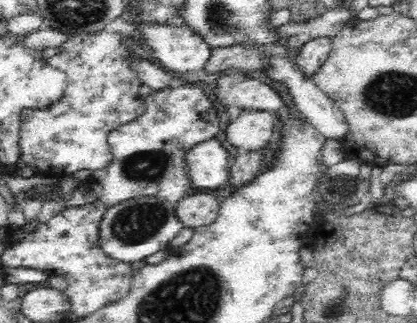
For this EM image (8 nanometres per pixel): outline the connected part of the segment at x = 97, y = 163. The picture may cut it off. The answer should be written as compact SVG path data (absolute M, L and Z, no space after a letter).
M97 31L96 33L75 36L73 40L59 46L59 52L45 60L45 63L67 75L67 86L61 100L45 110L25 108L20 111L19 147L21 162L34 170L34 175L56 176L73 175L80 170L107 170L113 165L113 149L108 136L121 125L127 124L145 112L144 97L139 94L143 85L137 72L130 69L128 58L134 55L127 46L127 38L119 33Z

